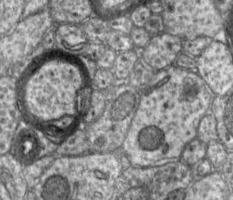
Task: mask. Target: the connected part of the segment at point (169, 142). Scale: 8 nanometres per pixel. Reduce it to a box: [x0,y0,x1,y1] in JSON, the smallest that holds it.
[121,64,214,167]

